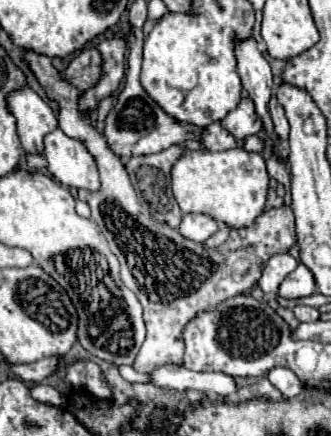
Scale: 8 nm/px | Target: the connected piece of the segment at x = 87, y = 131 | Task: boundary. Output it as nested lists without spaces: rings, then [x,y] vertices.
[[[26,53],[24,57],[30,69],[36,73],[40,85],[46,89],[48,97],[60,103],[60,129],[70,137],[82,139],[98,163],[102,189],[96,193],[84,191],[80,199],[90,205],[92,221],[96,221],[96,225],[102,229],[112,253],[118,257],[122,283],[126,283],[126,287],[136,293],[140,305],[144,307],[146,339],[134,361],[134,369],[150,373],[154,371],[154,367],[160,365],[182,365],[182,329],[186,327],[186,323],[198,311],[212,309],[220,301],[244,293],[246,289],[256,285],[268,259],[282,251],[288,253],[296,245],[298,239],[290,205],[264,211],[250,227],[230,229],[230,237],[218,249],[210,249],[202,243],[194,243],[182,237],[176,229],[156,221],[150,213],[142,211],[142,205],[122,161],[118,159],[118,155],[114,155],[114,151],[110,151],[106,139],[98,135],[98,131],[90,125],[90,119],[80,113],[80,91],[60,77],[46,55]]]

